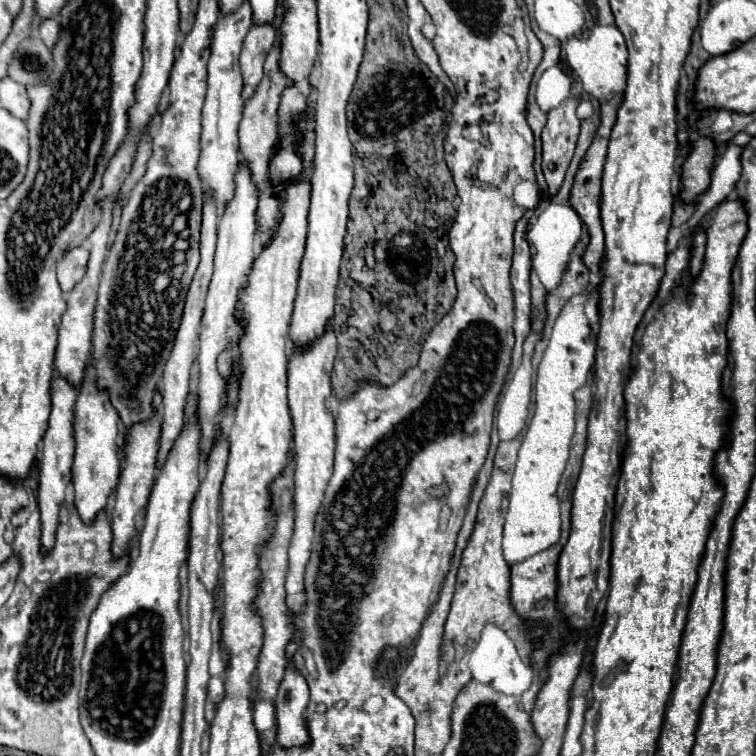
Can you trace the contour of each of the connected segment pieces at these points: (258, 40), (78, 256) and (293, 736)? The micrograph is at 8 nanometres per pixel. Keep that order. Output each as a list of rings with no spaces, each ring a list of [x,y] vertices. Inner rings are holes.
[[[271,23],[253,25],[245,37],[241,51],[241,73],[243,73],[243,99],[249,99],[255,93],[263,77],[265,57],[275,41],[275,27]]]
[[[77,247],[77,249],[71,249],[59,261],[57,277],[63,291],[71,291],[71,287],[75,287],[79,279],[83,279],[83,271],[87,269],[87,259],[89,259],[89,251],[85,247]]]
[[[289,665],[285,679],[277,693],[277,741],[281,747],[289,749],[295,745],[309,743],[307,723],[305,723],[305,707],[309,703],[307,681],[293,665]]]

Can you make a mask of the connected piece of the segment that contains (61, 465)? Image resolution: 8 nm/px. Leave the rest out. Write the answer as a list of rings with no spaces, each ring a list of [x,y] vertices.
[[[55,375],[51,381],[51,417],[49,417],[49,427],[43,435],[43,445],[41,445],[41,455],[39,455],[39,509],[41,509],[41,541],[43,549],[51,549],[55,543],[55,527],[59,523],[59,507],[65,503],[65,491],[67,483],[71,481],[71,465],[73,465],[73,449],[75,449],[75,439],[73,439],[73,407],[77,399],[77,389],[73,383],[69,383],[65,377]]]

